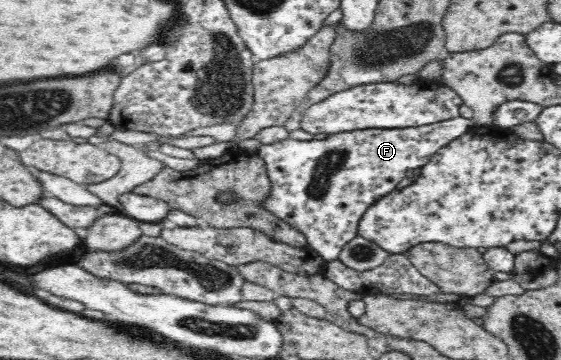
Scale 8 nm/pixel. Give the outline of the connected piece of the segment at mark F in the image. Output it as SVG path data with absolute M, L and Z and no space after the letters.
M462 116L455 117L454 119L447 119L446 121L439 121L431 125L421 126L420 128L401 128L401 129L360 129L349 131L348 133L338 133L330 135L326 139L312 139L312 141L302 141L296 139L286 139L283 141L278 141L277 143L270 145L262 145L256 153L260 155L263 163L266 165L267 174L272 182L272 190L270 196L266 199L263 207L272 212L274 216L278 217L280 220L284 220L289 223L292 227L296 228L298 231L302 232L307 239L307 245L310 246L320 257L323 258L327 263L330 261L339 260L339 253L345 245L358 236L358 225L364 212L370 208L376 201L382 199L386 195L392 193L397 187L398 183L406 177L406 172L408 170L415 170L417 168L422 169L430 162L430 157L433 157L440 148L444 145L450 144L450 141L454 141L458 137L467 133L476 124L474 123L474 118L465 118Z

